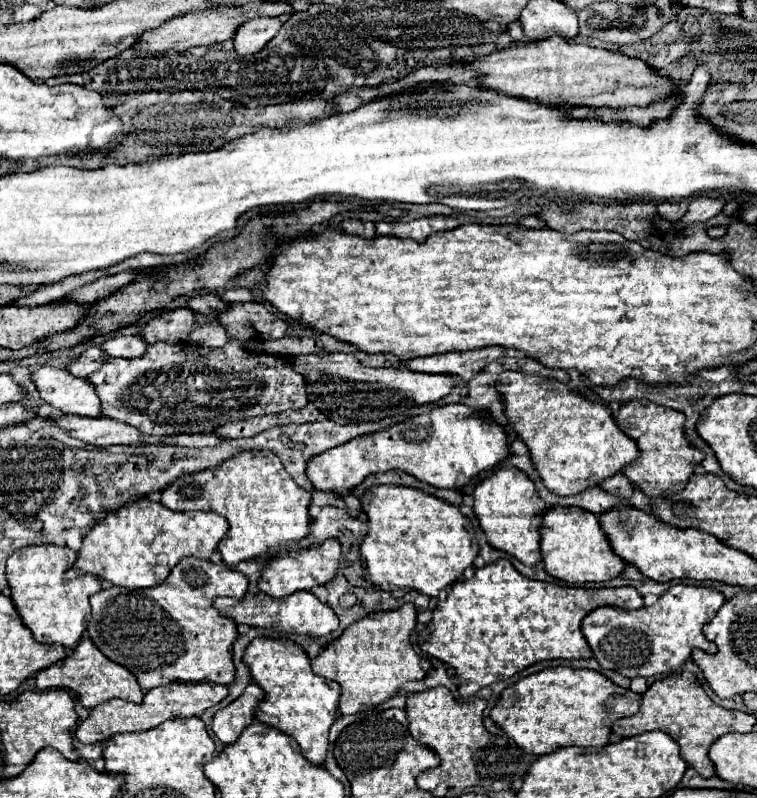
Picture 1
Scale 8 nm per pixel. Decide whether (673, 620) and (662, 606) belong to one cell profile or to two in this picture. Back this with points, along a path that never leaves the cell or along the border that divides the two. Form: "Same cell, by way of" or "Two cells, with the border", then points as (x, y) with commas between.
Same cell, by way of (676, 607)

